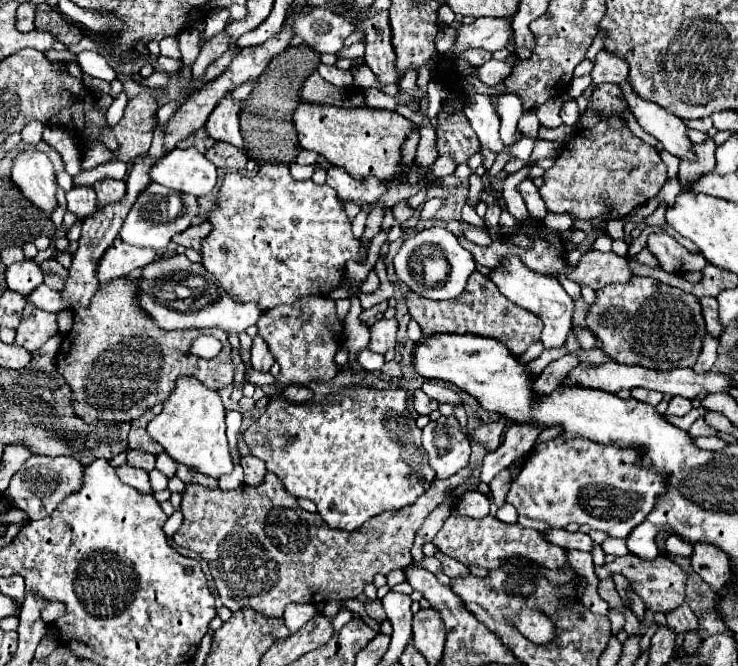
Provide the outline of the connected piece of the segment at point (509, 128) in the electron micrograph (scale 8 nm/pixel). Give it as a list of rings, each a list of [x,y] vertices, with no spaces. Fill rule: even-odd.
[[[501,93],[495,95],[493,99],[495,107],[497,107],[497,115],[501,119],[501,141],[505,145],[511,145],[515,141],[519,141],[523,135],[517,129],[517,121],[523,115],[523,101],[519,95],[515,93]]]

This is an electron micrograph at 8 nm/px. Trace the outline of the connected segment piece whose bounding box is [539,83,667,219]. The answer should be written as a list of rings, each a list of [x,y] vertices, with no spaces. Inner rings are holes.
[[[599,85],[593,89],[591,95],[591,107],[599,115],[599,123],[591,129],[579,129],[561,149],[559,157],[555,159],[555,165],[543,173],[543,187],[539,189],[547,211],[553,213],[571,213],[575,219],[591,219],[591,217],[601,217],[601,219],[619,219],[621,215],[629,215],[635,207],[645,203],[647,199],[653,199],[659,189],[667,181],[667,167],[659,157],[659,151],[639,137],[635,137],[627,125],[627,121],[621,117],[623,111],[629,107],[627,99],[623,97],[623,91],[619,85]],[[609,117],[617,117],[621,121],[621,127],[613,129],[609,125]]]

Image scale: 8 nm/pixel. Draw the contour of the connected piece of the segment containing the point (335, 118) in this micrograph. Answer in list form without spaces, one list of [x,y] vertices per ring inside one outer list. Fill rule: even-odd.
[[[301,101],[293,113],[299,145],[323,155],[331,165],[343,167],[353,177],[375,175],[381,181],[395,179],[401,165],[401,143],[415,127],[395,111],[371,107],[325,107]]]

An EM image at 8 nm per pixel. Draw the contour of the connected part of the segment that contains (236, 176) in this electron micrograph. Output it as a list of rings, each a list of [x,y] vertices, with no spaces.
[[[265,163],[261,165],[261,169],[249,177],[249,175],[243,175],[243,173],[227,173],[219,191],[217,191],[217,203],[213,205],[213,209],[207,213],[207,221],[213,225],[213,231],[203,239],[201,243],[201,257],[203,257],[203,267],[207,271],[211,271],[215,275],[215,279],[221,283],[221,287],[235,299],[235,301],[255,301],[263,311],[269,311],[269,309],[275,309],[277,305],[293,305],[293,303],[299,303],[303,297],[307,295],[313,295],[313,297],[327,297],[331,291],[335,291],[337,287],[341,287],[343,283],[343,275],[347,271],[347,263],[349,261],[355,261],[355,263],[365,263],[367,261],[367,247],[363,245],[361,239],[357,239],[353,235],[353,229],[351,229],[351,219],[347,217],[345,213],[345,203],[337,197],[335,189],[329,187],[327,183],[325,185],[315,185],[311,179],[307,181],[295,181],[289,173],[289,167],[283,165],[283,163]]]

